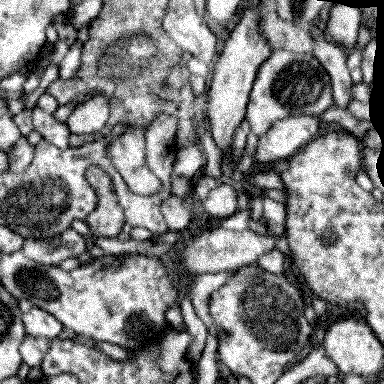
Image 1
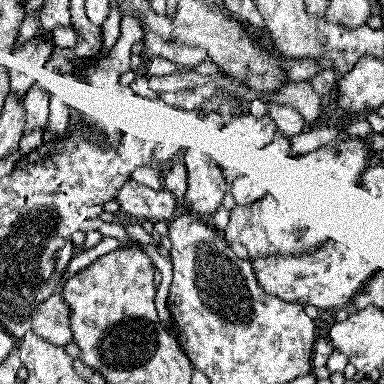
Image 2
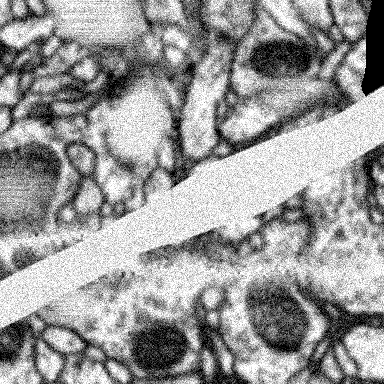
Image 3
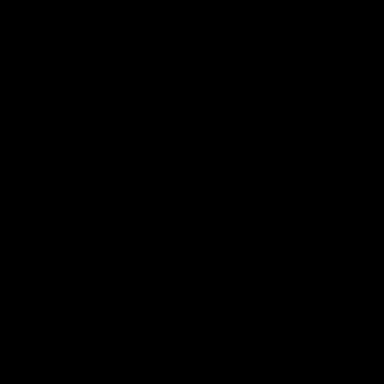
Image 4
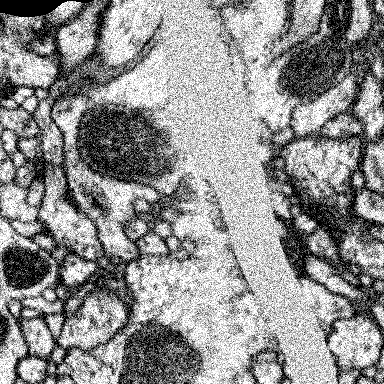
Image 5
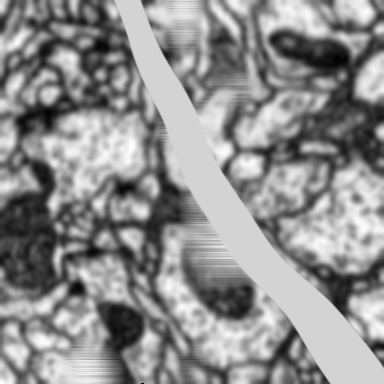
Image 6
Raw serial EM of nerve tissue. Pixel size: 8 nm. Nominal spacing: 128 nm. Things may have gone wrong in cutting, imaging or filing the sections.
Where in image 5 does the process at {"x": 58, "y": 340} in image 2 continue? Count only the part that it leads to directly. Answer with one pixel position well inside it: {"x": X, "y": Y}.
{"x": 39, "y": 336}

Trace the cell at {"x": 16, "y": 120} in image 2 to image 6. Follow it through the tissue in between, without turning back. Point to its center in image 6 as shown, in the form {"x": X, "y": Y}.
{"x": 0, "y": 146}

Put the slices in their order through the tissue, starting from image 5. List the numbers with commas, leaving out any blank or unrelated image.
5, 1, 3, 6, 2

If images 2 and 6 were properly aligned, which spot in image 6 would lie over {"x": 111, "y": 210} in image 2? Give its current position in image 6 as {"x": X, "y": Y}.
{"x": 82, "y": 208}

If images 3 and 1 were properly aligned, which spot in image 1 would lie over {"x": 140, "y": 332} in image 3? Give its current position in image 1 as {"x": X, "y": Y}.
{"x": 120, "y": 312}

